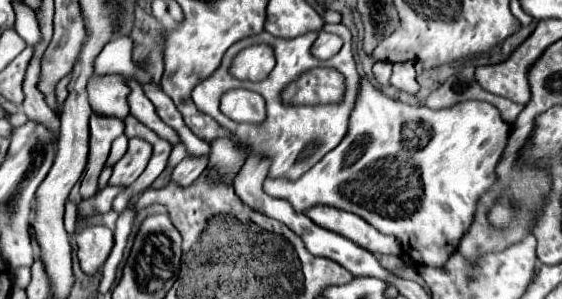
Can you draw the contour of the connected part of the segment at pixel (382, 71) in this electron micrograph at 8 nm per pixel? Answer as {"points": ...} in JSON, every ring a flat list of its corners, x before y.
{"points":[[376,62,372,66,372,72,376,76,376,80,382,84,382,86,388,86,390,84,390,74,392,74,392,64,390,62]]}

